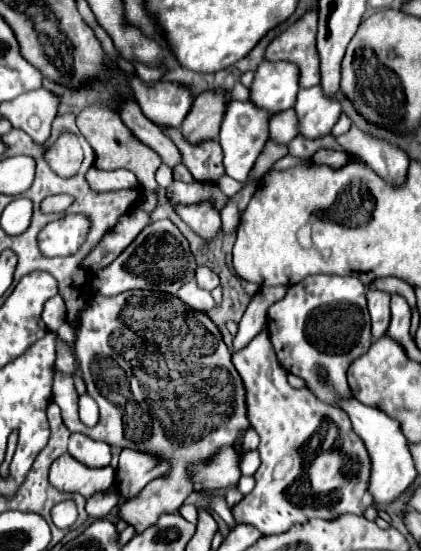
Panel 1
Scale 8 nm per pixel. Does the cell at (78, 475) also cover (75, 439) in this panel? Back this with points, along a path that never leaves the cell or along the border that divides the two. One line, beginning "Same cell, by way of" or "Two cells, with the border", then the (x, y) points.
Two cells, with the border (67, 453), (73, 459), (80, 462), (81, 465), (88, 468), (100, 469), (110, 465)

